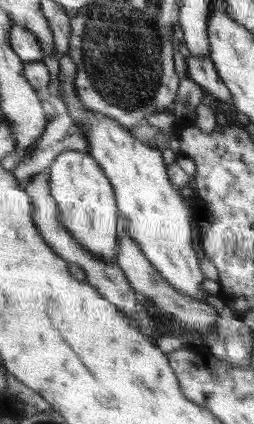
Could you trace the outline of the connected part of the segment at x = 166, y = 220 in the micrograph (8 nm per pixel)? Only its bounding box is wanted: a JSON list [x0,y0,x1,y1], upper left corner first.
[62,92,208,304]

